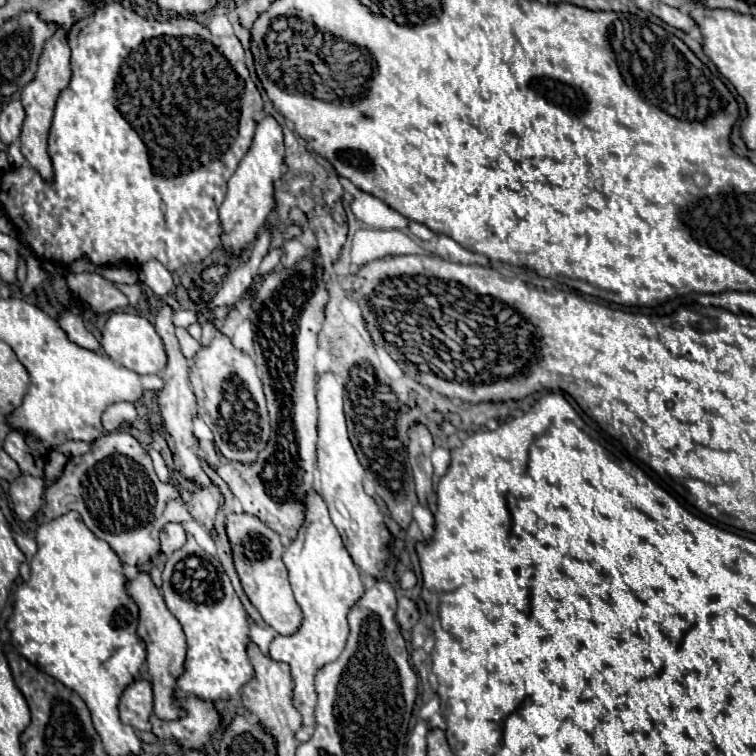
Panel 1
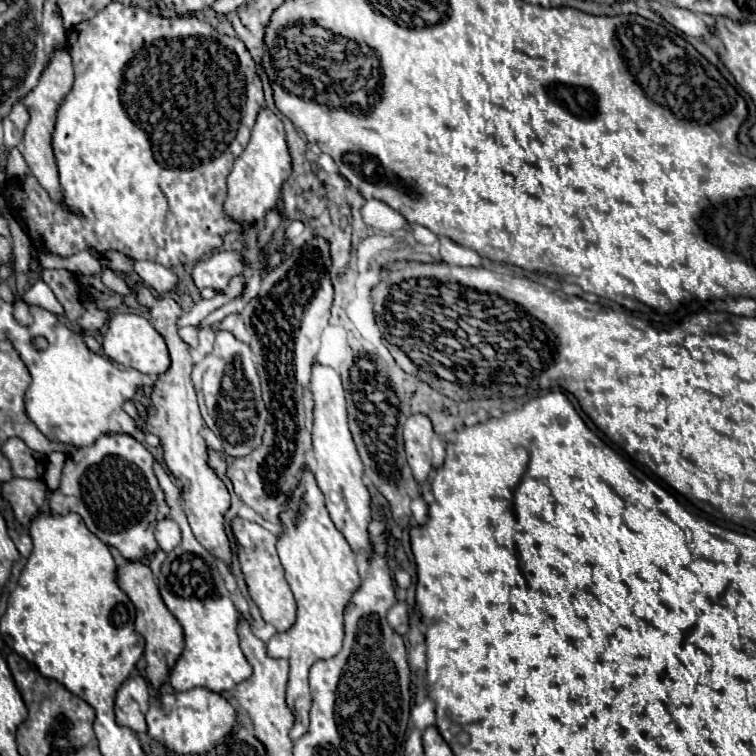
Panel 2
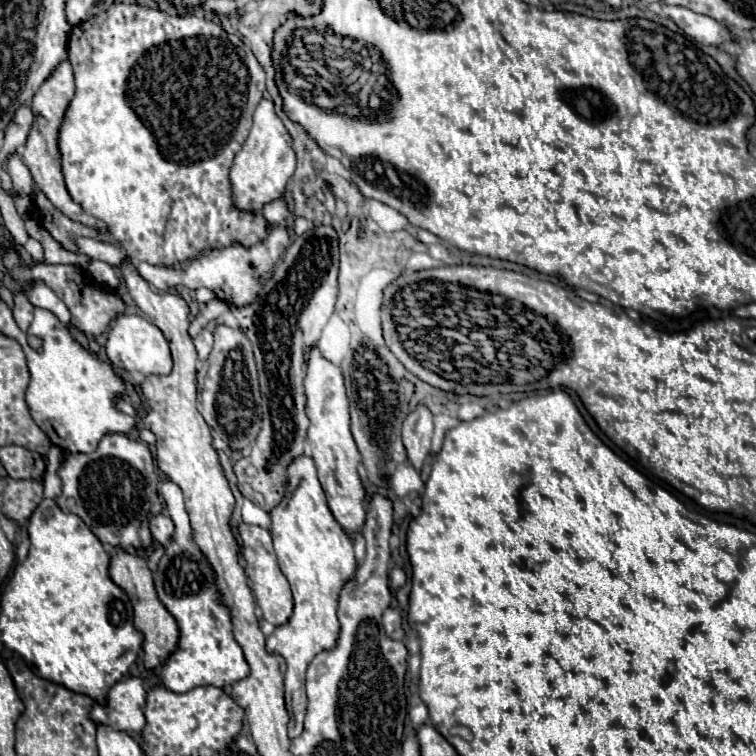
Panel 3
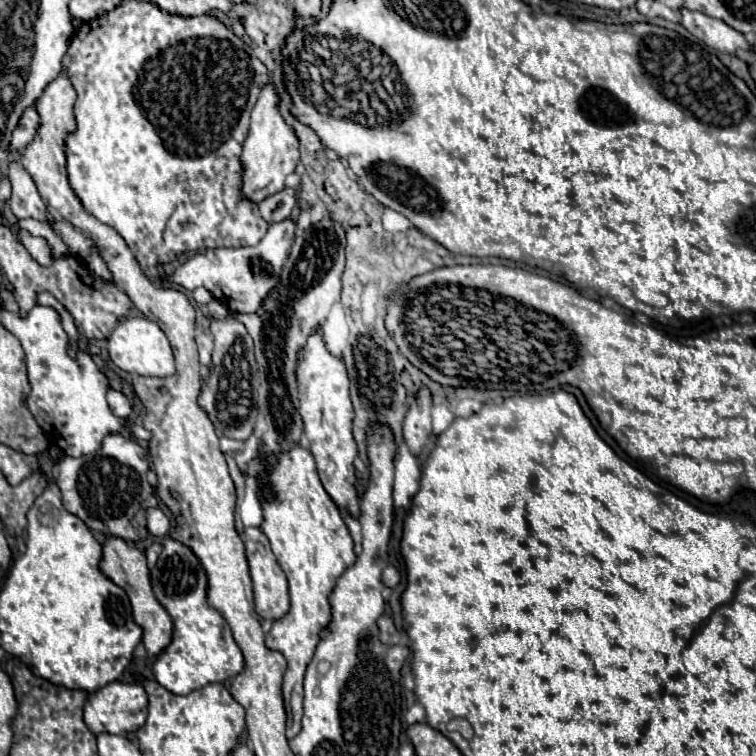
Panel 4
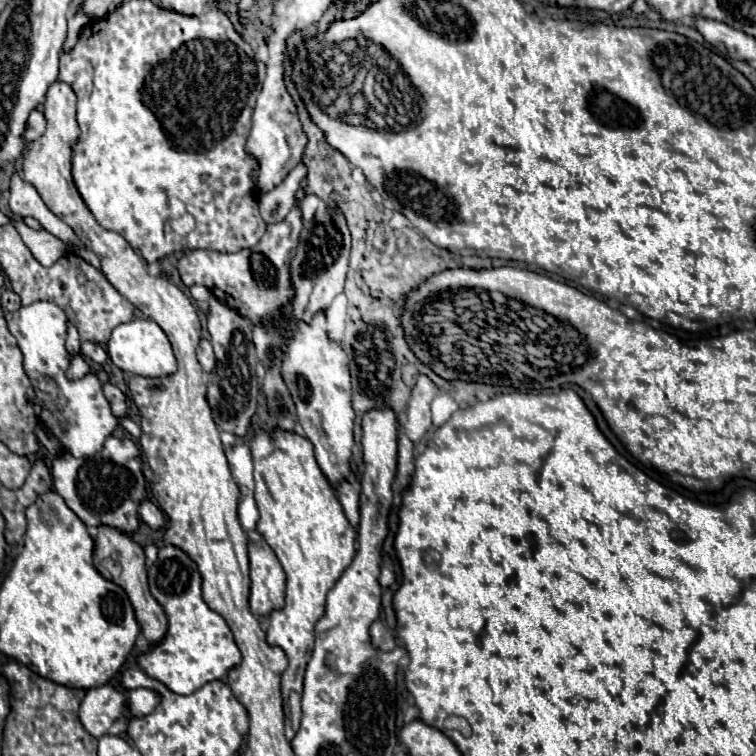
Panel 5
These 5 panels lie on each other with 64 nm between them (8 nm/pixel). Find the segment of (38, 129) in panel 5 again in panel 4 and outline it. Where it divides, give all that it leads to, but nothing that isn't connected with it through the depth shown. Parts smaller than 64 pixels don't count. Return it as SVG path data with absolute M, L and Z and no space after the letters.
M30 106L24 110L16 130L12 132L12 138L10 138L6 152L20 152L26 144L30 144L30 140L36 134L36 128L38 128L38 112Z

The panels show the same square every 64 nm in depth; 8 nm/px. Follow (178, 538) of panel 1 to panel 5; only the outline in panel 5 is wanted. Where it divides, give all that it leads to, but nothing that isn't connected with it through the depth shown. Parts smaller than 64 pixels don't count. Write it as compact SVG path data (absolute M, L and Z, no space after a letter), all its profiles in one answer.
M146 500L144 504L140 504L140 516L152 530L162 530L166 524L162 510L152 500Z

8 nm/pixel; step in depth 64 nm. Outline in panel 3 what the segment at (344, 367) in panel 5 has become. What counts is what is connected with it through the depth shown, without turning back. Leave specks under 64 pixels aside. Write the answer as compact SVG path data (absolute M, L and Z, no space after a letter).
M314 348L310 352L308 360L308 374L304 378L306 388L306 414L310 418L308 428L308 442L312 446L312 460L318 470L318 480L326 492L328 508L332 510L336 522L342 526L342 530L354 538L358 532L362 532L366 522L366 490L358 476L358 464L360 464L360 452L356 448L356 442L350 434L350 414L348 414L348 398L344 388L344 378L338 366L324 360Z

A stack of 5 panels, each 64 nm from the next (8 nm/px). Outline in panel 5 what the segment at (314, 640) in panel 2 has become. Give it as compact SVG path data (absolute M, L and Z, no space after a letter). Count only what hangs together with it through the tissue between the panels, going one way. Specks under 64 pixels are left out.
M276 430L274 436L268 432L260 432L252 438L252 458L254 458L254 482L256 482L256 504L260 510L260 520L256 530L266 538L274 554L278 556L284 572L286 572L286 606L282 610L272 612L270 616L270 628L266 632L266 640L270 646L280 646L284 654L288 656L288 668L282 674L282 692L284 692L284 706L286 714L292 722L292 726L286 730L288 740L298 732L300 728L300 700L302 700L302 678L306 664L312 656L314 648L314 626L324 616L324 602L328 590L336 584L344 568L354 560L354 530L348 524L342 506L322 476L322 470L316 464L314 448L308 438L300 434L288 434Z

